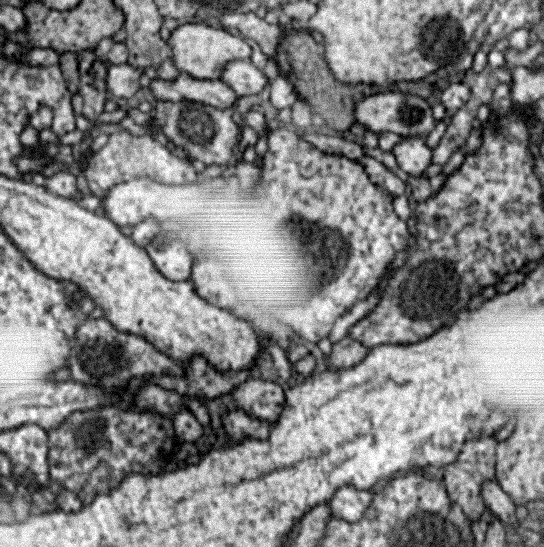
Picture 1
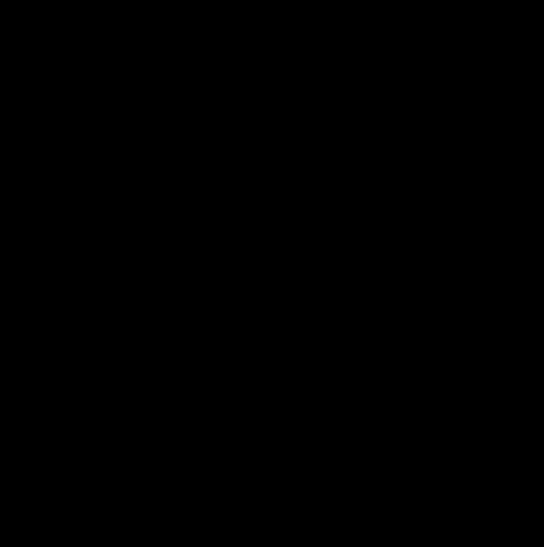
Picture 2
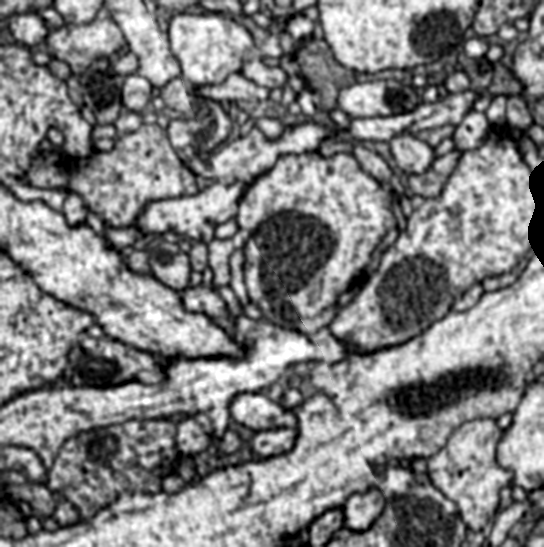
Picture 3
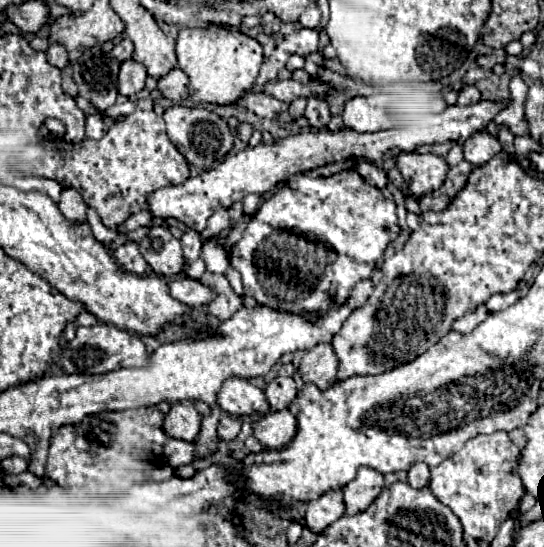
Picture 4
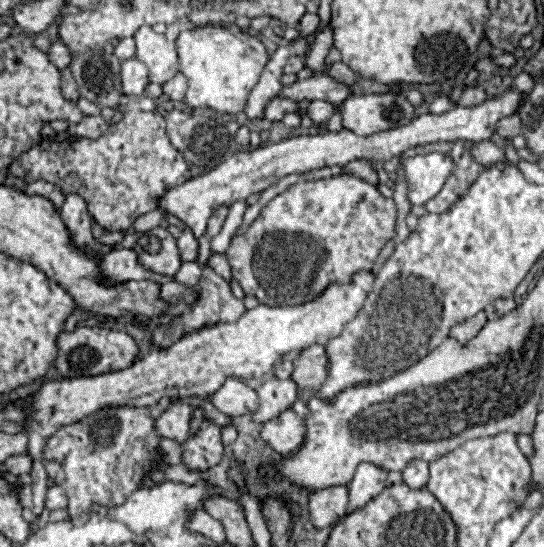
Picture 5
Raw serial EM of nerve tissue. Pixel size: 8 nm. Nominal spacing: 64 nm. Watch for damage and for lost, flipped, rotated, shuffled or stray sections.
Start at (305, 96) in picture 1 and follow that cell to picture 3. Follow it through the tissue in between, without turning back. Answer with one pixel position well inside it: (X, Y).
(319, 69)

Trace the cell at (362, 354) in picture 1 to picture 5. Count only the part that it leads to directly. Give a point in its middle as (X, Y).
(310, 370)

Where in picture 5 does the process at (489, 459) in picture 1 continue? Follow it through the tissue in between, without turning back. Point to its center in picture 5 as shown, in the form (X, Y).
(488, 479)

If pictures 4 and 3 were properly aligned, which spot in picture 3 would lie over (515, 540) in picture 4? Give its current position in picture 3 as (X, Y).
(509, 527)

